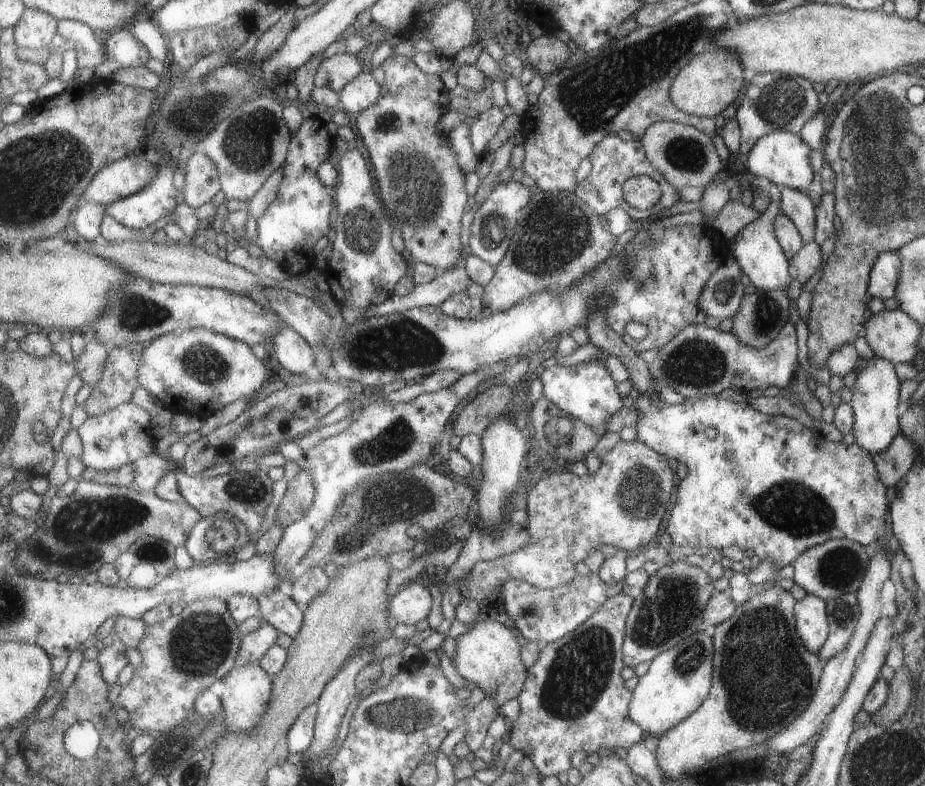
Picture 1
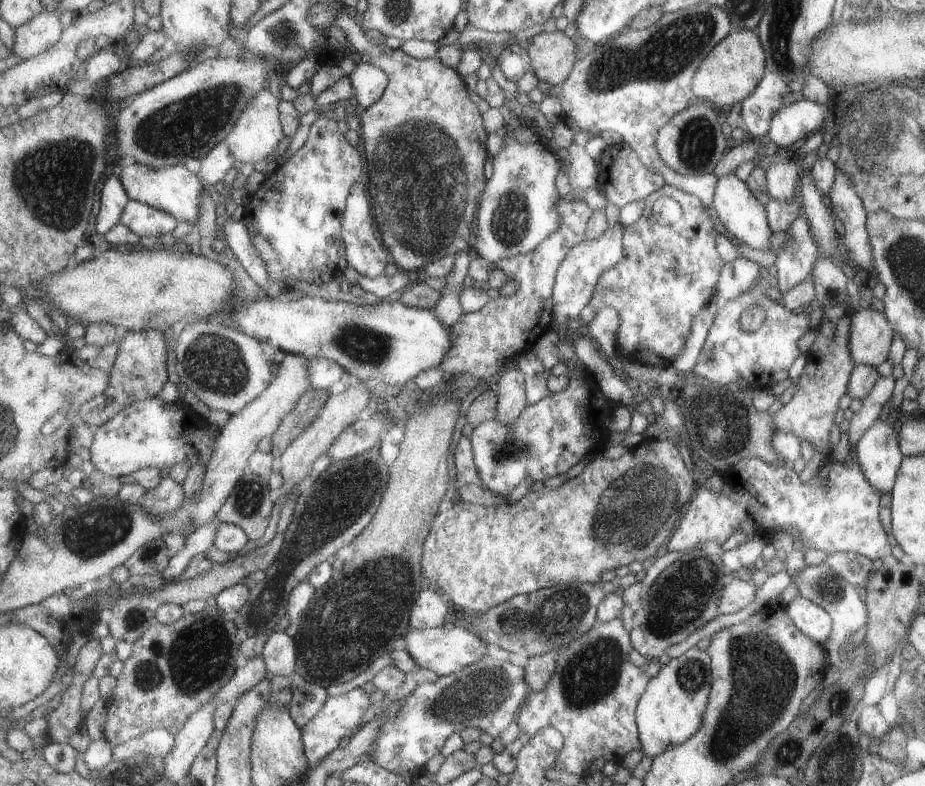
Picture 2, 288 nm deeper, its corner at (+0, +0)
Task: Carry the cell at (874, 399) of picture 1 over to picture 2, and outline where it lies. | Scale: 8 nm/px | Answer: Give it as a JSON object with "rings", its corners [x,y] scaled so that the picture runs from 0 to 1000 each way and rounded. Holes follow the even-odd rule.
{"rings":[[[948,532],[924,565],[924,580],[935,611],[950,628],[961,628],[978,583],[972,575],[972,560],[965,539],[961,542]]]}

